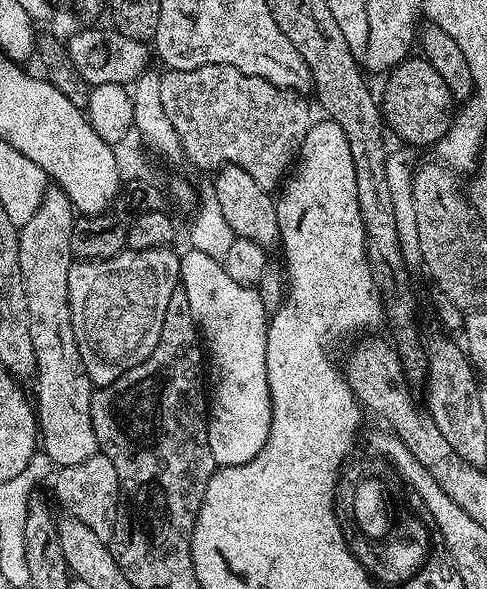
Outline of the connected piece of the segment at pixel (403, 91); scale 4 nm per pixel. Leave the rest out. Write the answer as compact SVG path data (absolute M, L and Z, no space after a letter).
M409 58L387 73L385 80L388 81L384 84L384 97L379 97L378 105L387 131L416 148L434 146L450 130L454 115L452 95L438 70L428 60Z

